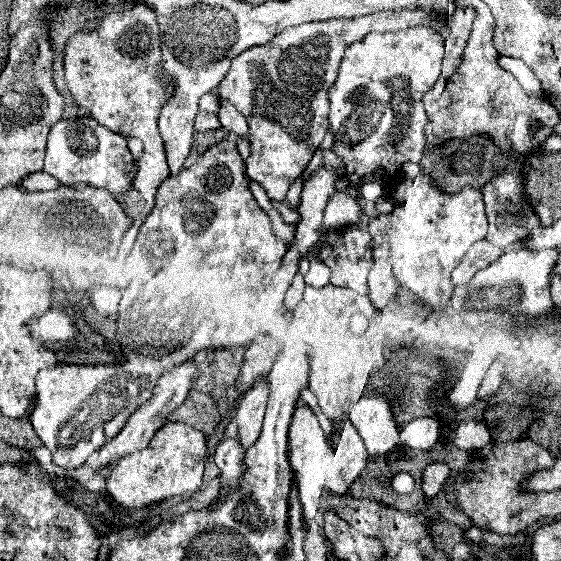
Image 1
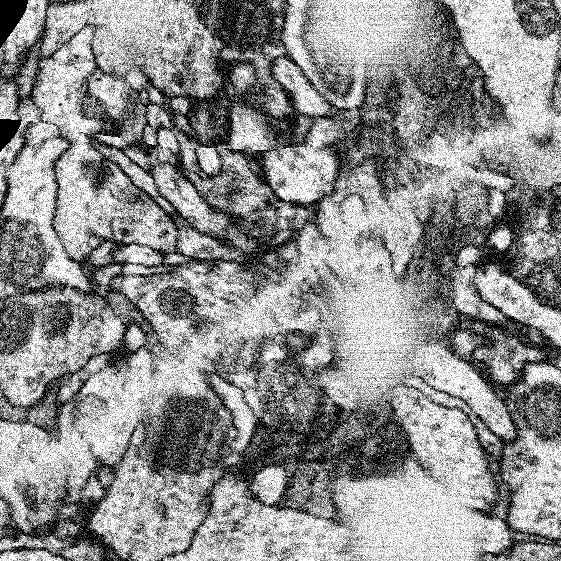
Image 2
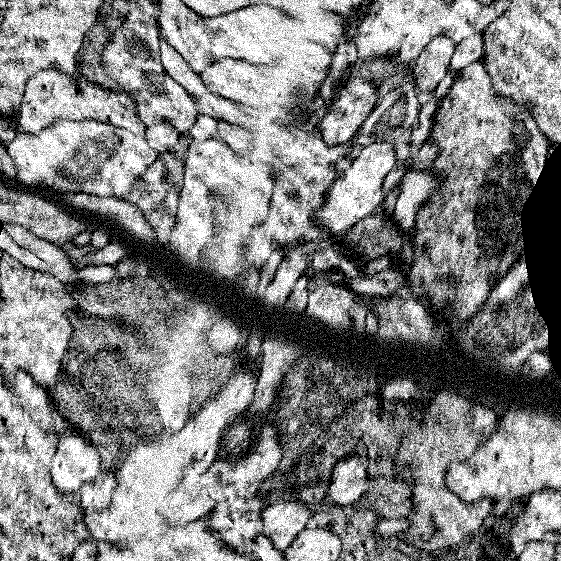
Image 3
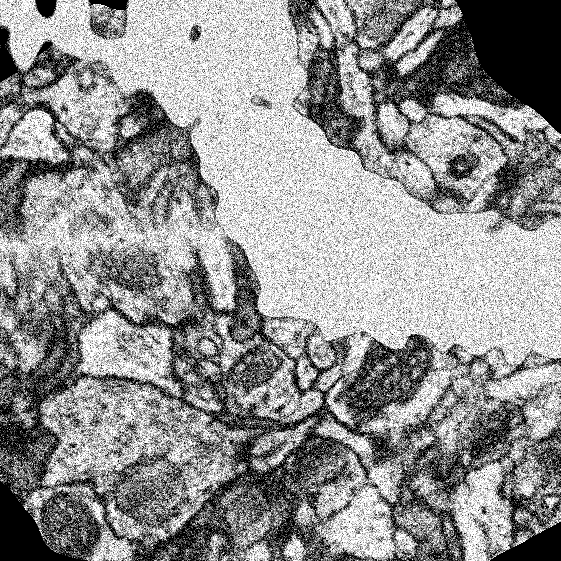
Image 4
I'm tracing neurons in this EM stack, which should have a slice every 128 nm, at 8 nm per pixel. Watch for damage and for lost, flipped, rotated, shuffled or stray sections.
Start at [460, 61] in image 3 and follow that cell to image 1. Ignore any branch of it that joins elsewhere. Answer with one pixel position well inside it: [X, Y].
[531, 83]

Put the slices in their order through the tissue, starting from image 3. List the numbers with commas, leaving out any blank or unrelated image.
3, 2, 1, 4

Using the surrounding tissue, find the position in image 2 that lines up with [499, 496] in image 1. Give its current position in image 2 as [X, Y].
[542, 138]

